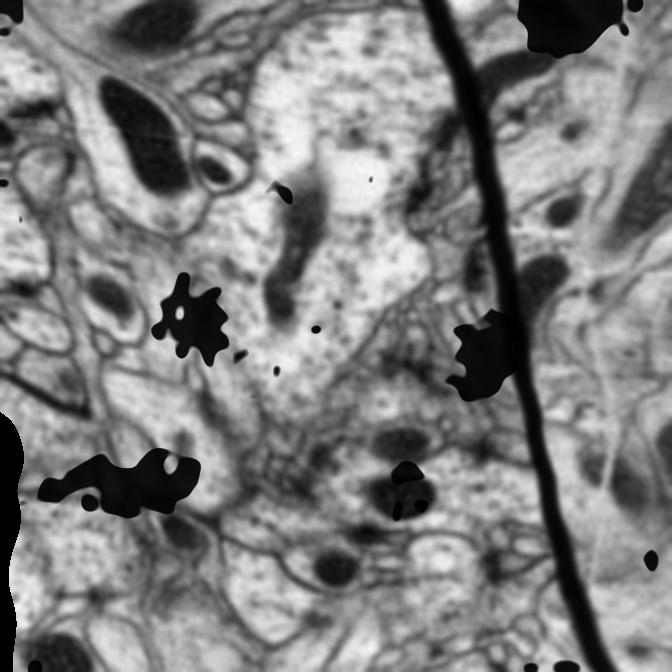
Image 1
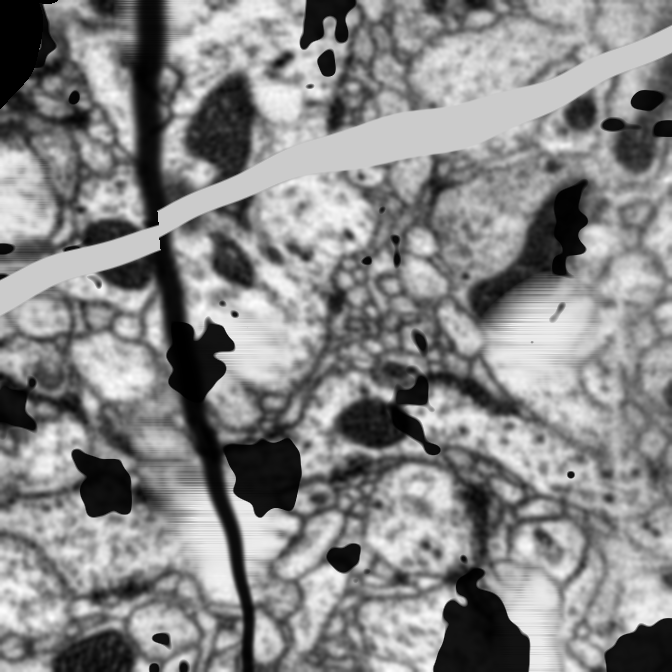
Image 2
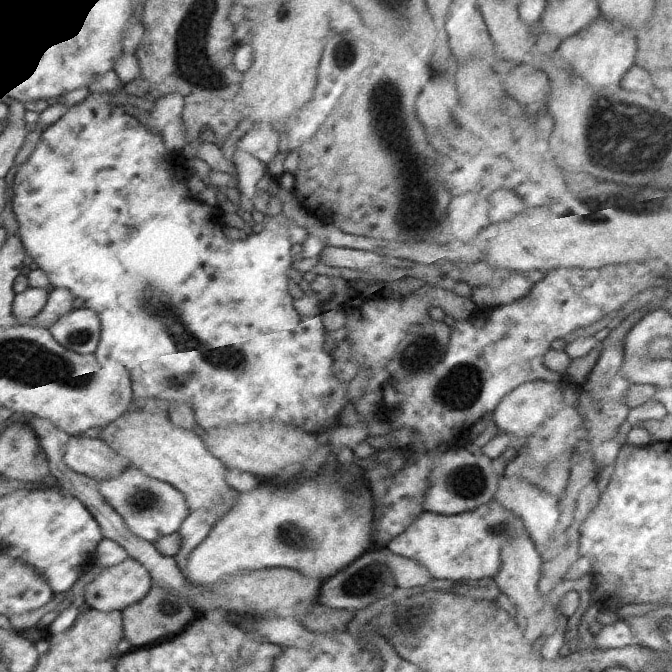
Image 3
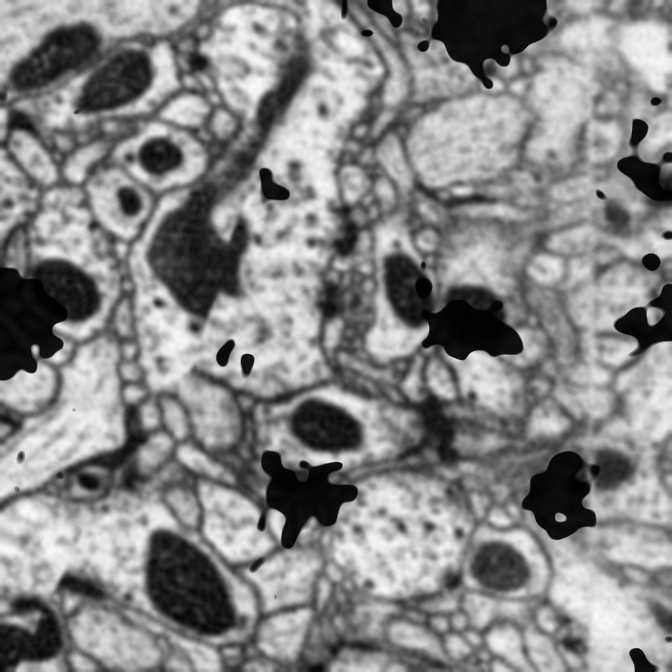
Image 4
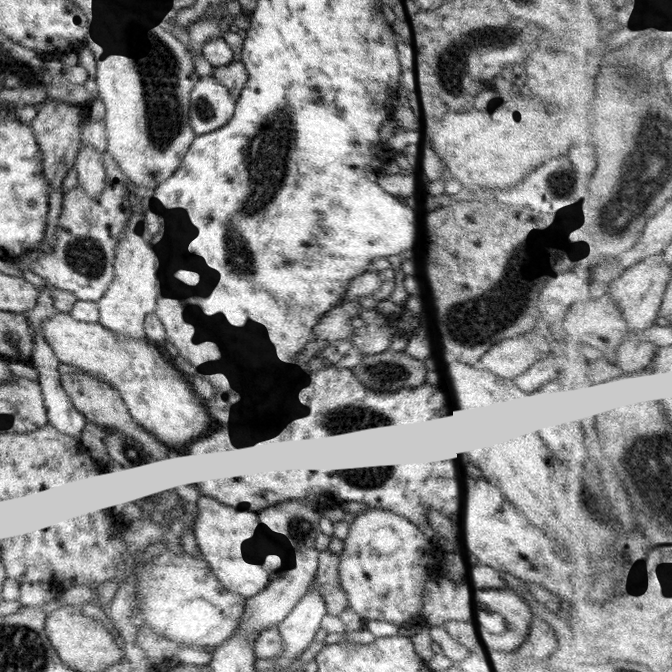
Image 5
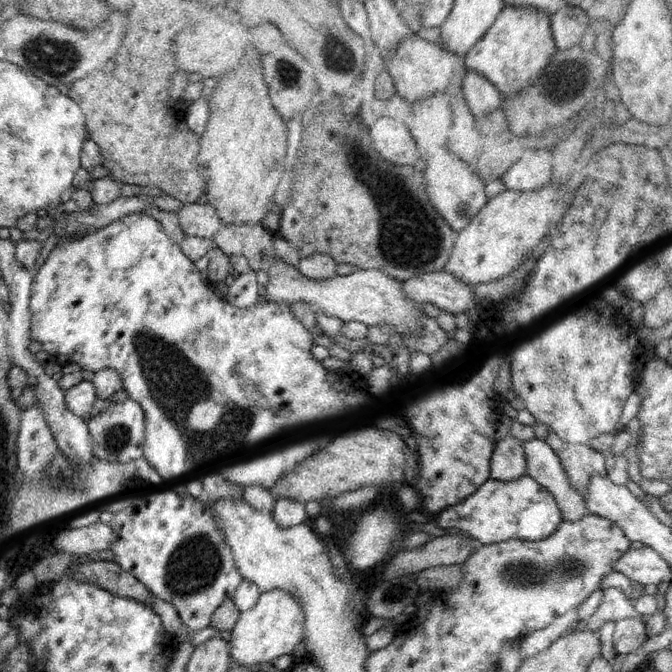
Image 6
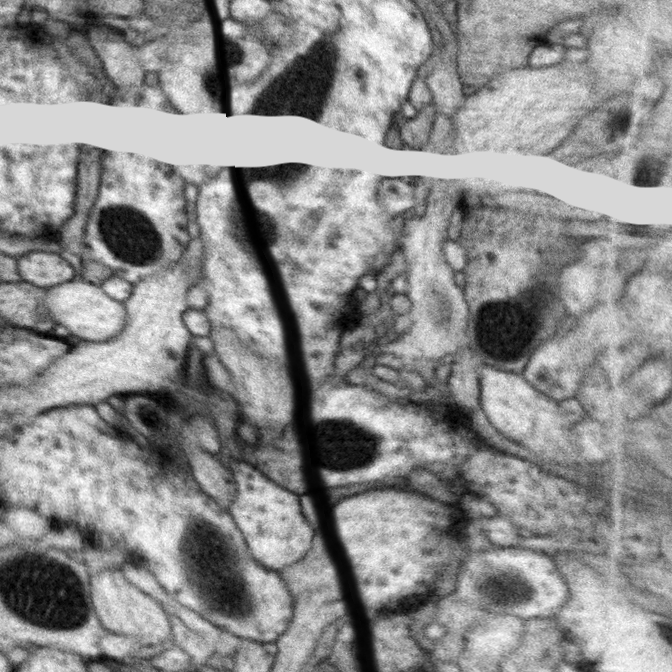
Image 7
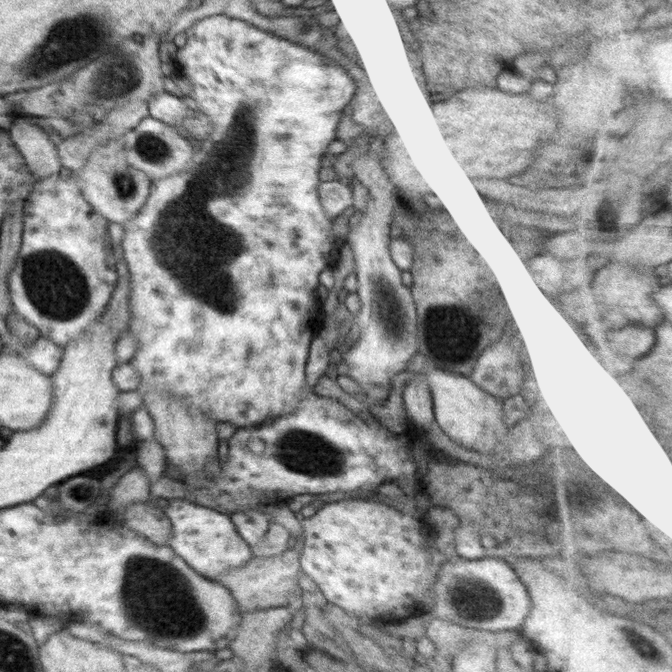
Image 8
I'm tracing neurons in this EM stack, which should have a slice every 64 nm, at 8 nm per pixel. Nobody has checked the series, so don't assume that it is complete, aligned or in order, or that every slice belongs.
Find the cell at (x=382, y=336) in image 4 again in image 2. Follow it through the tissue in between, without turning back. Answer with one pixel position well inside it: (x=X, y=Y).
(x=425, y=284)

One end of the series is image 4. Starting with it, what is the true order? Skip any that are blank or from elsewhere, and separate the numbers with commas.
4, 8, 7, 6, 2, 5, 1, 3

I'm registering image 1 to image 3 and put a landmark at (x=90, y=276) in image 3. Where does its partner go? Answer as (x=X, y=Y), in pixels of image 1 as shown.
(x=279, y=141)

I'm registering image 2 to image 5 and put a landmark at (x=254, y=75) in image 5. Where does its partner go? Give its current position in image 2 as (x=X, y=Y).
(x=181, y=72)

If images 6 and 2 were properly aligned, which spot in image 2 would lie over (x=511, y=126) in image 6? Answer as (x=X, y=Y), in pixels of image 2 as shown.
(x=641, y=361)

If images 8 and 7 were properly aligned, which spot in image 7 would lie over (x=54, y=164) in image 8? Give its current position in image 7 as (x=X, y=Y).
(x=138, y=68)

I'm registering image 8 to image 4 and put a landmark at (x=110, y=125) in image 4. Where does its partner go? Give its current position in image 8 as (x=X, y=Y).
(x=109, y=117)

